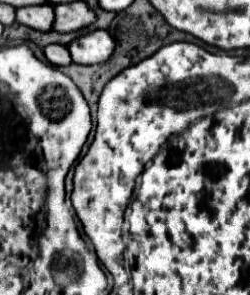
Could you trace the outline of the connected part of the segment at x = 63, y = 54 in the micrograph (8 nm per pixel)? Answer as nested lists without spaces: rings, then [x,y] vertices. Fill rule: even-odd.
[[[49,44],[45,48],[45,56],[53,66],[69,66],[71,64],[69,48],[63,46],[63,44]]]

